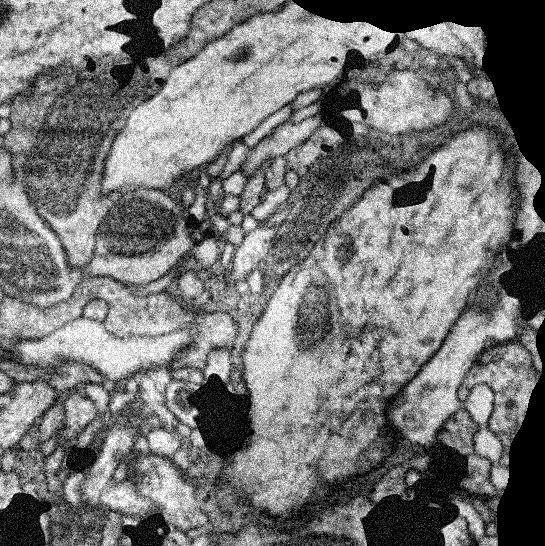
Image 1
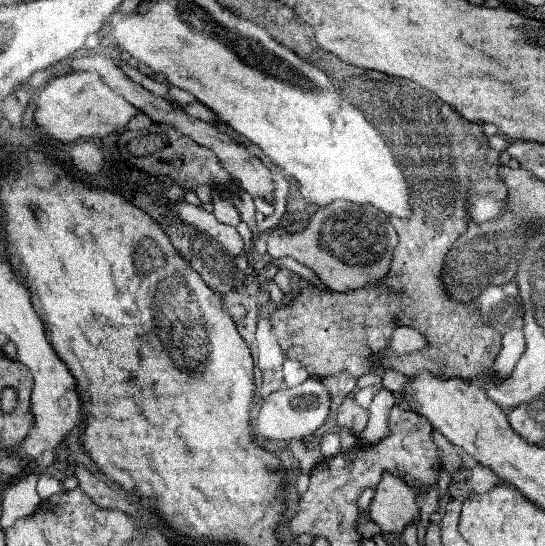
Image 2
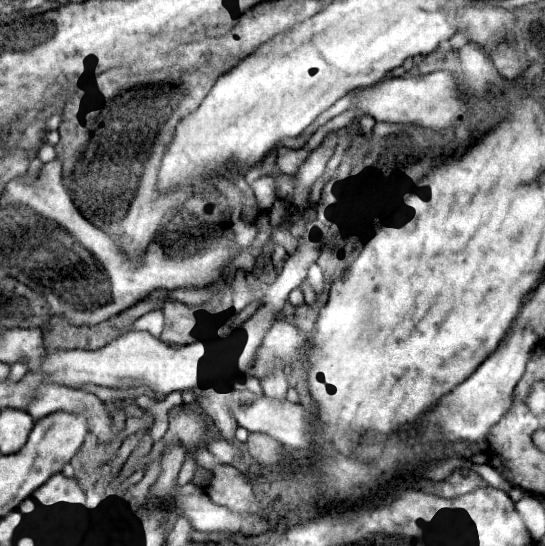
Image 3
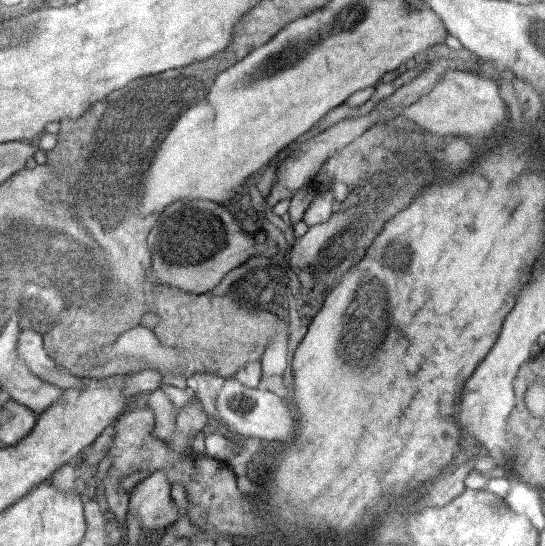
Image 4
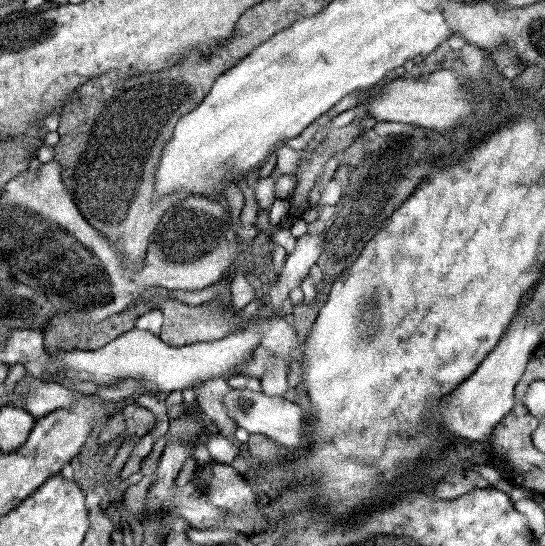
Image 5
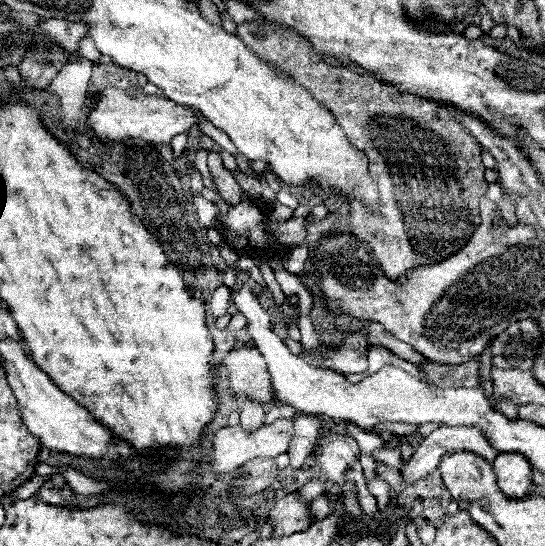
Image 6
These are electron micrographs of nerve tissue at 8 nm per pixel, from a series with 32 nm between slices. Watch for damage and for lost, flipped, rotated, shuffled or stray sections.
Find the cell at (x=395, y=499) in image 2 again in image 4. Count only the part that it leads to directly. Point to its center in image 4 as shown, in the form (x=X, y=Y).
(x=150, y=502)

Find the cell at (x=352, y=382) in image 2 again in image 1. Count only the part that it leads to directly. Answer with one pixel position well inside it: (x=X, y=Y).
(x=152, y=382)

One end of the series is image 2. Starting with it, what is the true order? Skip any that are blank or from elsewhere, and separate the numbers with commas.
2, 4, 1, 5, 3, 6

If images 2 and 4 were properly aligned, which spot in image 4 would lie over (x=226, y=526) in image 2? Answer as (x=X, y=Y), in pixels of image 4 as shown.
(x=318, y=526)

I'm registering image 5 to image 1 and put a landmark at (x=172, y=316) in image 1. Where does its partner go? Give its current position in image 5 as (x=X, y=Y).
(x=226, y=323)

